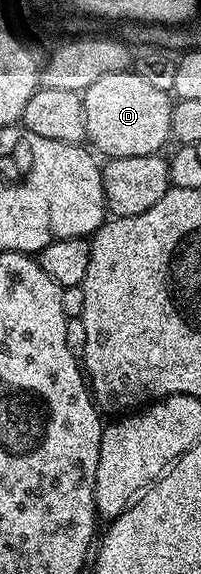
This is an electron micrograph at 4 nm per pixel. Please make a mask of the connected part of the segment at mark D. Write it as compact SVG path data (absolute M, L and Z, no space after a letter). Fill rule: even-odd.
M125 68L122 70L115 70L113 74L107 74L102 76L98 80L94 80L94 84L90 84L90 88L86 88L82 91L82 97L84 100L84 119L86 120L86 138L97 151L98 149L104 153L104 156L108 158L125 158L126 156L146 156L147 154L155 154L163 151L163 146L170 142L172 138L172 108L174 105L173 99L170 97L169 91L159 90L154 88L154 84L150 84L146 80L142 80L142 76L138 76L131 69Z

